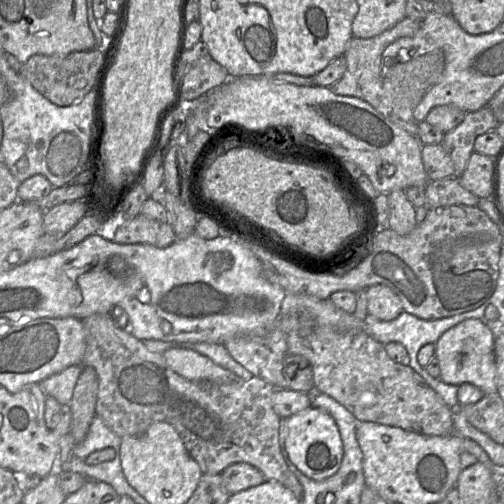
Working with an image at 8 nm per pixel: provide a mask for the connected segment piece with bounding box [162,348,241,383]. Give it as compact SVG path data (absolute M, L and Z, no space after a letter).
M170 348L165 350L162 355L172 371L192 381L212 380L230 383L241 379L233 372L192 349Z

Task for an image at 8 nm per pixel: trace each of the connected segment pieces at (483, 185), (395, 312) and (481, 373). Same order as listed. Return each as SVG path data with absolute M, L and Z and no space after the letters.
M473 152L459 178L460 184L480 199L488 199L490 193L491 158Z
M375 284L366 289L367 312L380 321L391 321L403 311L403 305L398 295L388 286Z
M466 319L444 332L435 343L435 357L440 365L439 378L443 382L457 386L463 383L473 384L484 395L497 393L494 336L481 320Z

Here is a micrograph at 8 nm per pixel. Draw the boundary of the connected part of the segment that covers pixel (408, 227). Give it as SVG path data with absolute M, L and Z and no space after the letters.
M394 189L388 194L390 215L388 228L399 235L409 234L416 226L416 208L408 200L405 189Z

